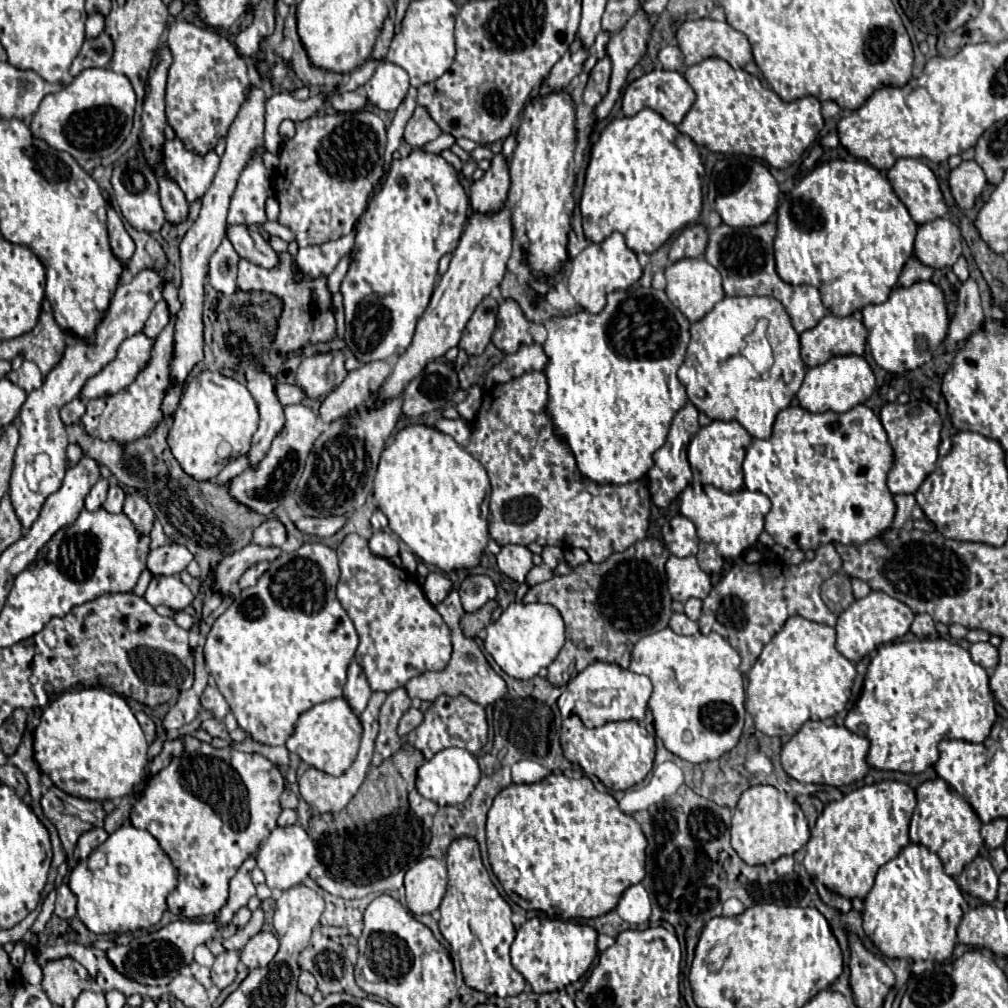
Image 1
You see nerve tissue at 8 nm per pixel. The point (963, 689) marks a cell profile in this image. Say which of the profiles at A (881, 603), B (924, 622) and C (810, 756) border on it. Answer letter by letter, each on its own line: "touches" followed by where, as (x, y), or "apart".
A: touches (883, 644)
B: touches (926, 636)
C: touches (863, 737)

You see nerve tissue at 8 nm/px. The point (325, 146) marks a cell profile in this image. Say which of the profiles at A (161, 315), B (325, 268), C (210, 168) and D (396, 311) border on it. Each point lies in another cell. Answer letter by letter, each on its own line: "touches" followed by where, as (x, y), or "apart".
A: apart
B: touches (326, 241)
C: apart
D: touches (363, 212)

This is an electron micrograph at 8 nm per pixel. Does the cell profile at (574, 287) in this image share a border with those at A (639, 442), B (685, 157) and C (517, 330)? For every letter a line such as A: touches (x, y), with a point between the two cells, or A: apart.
A: touches (606, 300)
B: touches (624, 240)
C: apart

